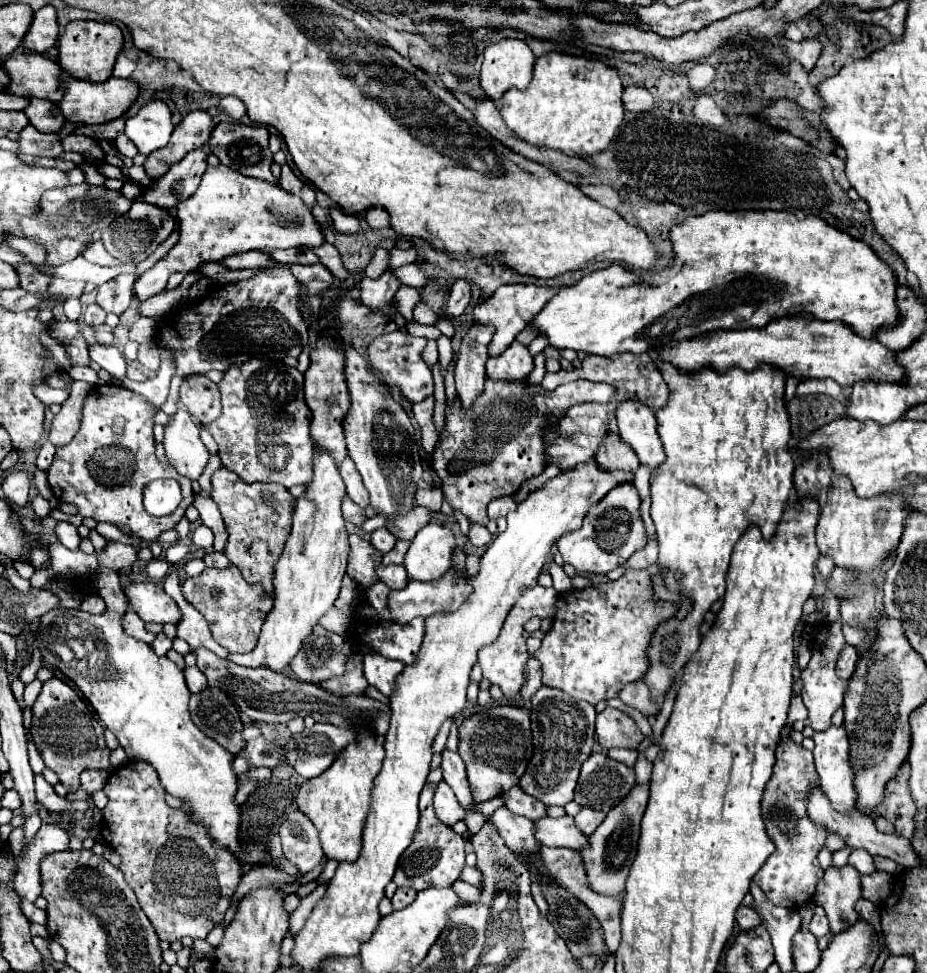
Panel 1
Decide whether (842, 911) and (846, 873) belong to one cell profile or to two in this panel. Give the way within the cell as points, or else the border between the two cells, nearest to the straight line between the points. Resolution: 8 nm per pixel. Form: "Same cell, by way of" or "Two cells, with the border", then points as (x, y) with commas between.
Same cell, by way of (851, 892)

